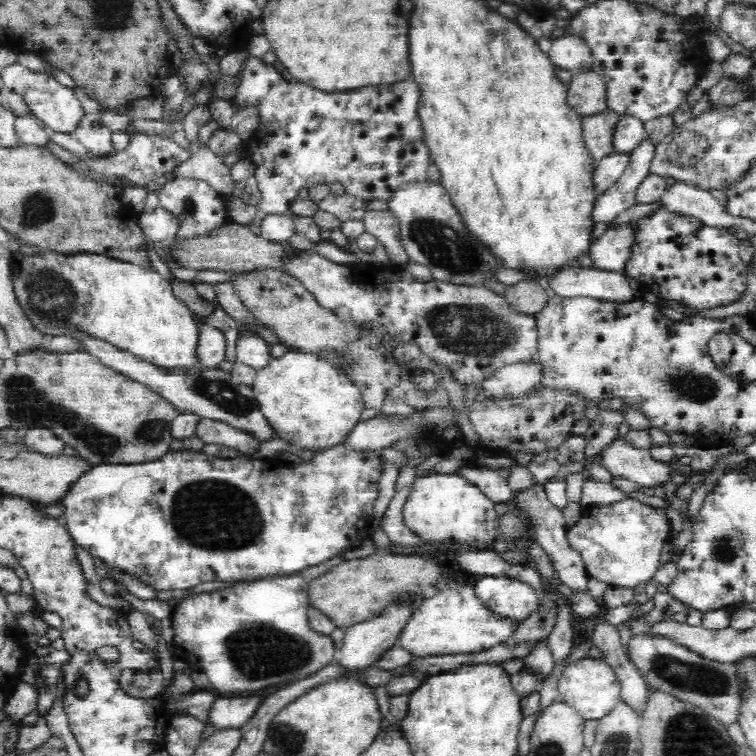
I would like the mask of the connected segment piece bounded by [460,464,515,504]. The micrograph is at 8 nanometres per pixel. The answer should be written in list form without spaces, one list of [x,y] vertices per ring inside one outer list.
[[[480,465],[475,467],[466,467],[460,470],[468,480],[474,483],[488,499],[496,503],[510,503],[514,496],[514,491],[510,489],[507,480],[500,477],[497,470],[483,468]]]

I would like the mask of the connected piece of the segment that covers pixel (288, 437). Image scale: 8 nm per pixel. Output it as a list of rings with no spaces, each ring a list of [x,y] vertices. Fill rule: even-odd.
[[[287,350],[280,358],[270,358],[266,366],[257,370],[251,387],[259,409],[279,436],[288,442],[299,442],[303,447],[313,451],[338,445],[342,440],[342,434],[350,432],[361,420],[360,413],[364,410],[362,393],[358,387],[330,360],[312,353]]]

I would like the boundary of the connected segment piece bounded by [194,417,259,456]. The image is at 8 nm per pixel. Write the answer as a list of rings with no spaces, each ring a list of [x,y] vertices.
[[[198,417],[194,434],[206,444],[220,444],[220,446],[236,448],[240,454],[247,456],[259,448],[258,442],[252,439],[249,433],[232,428],[228,423],[210,418]]]

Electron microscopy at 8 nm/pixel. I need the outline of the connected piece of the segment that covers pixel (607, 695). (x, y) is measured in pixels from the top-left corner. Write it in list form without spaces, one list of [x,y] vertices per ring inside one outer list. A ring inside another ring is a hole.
[[[584,657],[563,667],[558,678],[559,699],[573,706],[586,720],[598,720],[608,714],[621,699],[621,684],[613,668],[603,658]]]

